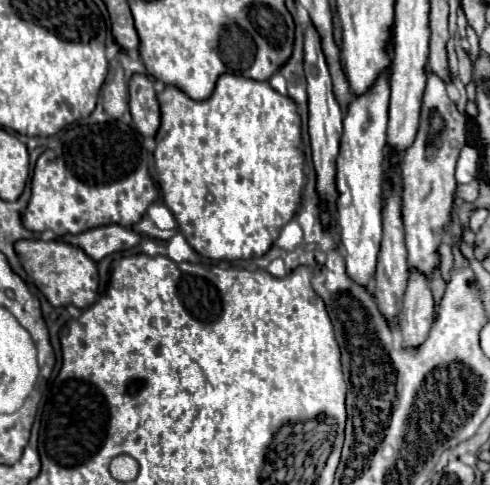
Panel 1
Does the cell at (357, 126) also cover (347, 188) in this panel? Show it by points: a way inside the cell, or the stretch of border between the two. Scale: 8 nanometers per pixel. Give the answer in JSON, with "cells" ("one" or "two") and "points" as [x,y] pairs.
{"cells":"one","points":[[352,147],[356,160],[341,173],[344,187]]}

